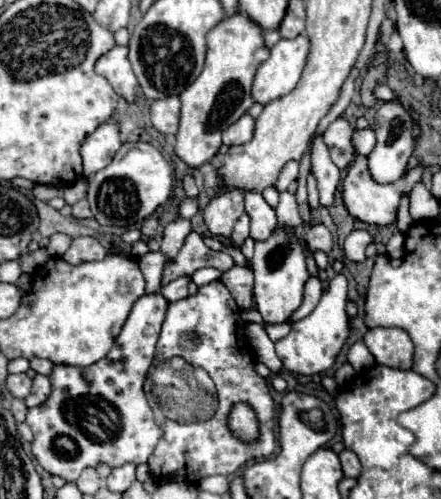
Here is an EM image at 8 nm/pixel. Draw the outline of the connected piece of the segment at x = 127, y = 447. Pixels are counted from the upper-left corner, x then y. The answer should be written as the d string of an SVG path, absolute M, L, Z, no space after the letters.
M143 295L137 299L137 303L131 309L131 315L127 317L113 349L97 363L89 367L69 367L69 365L55 365L51 373L51 385L53 391L49 399L27 411L27 425L31 427L35 441L31 445L33 455L37 457L39 465L51 473L59 475L67 481L77 481L81 471L85 467L97 467L99 463L107 463L109 467L119 467L125 463L147 463L151 457L157 441L161 439L163 431L157 427L153 419L153 411L147 403L147 397L143 393L145 375L153 363L155 357L155 343L159 339L159 331L167 313L169 301L161 295Z

